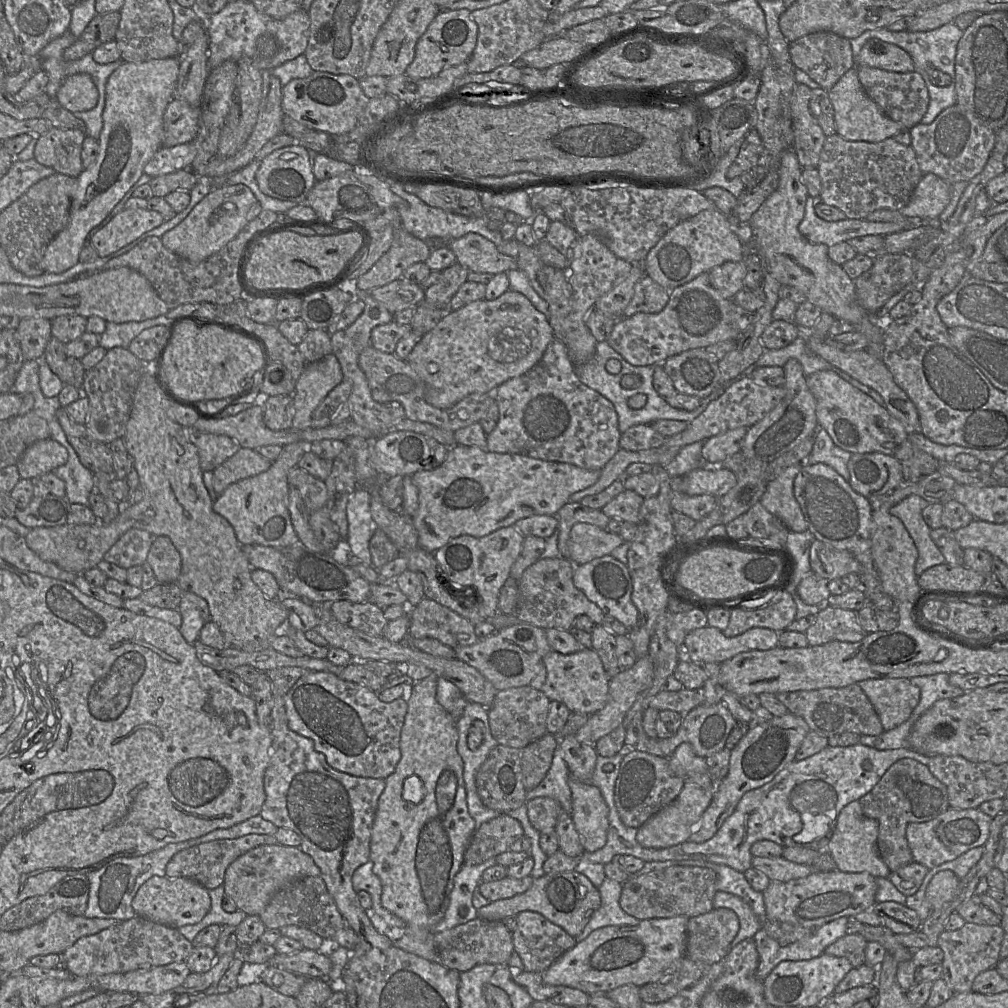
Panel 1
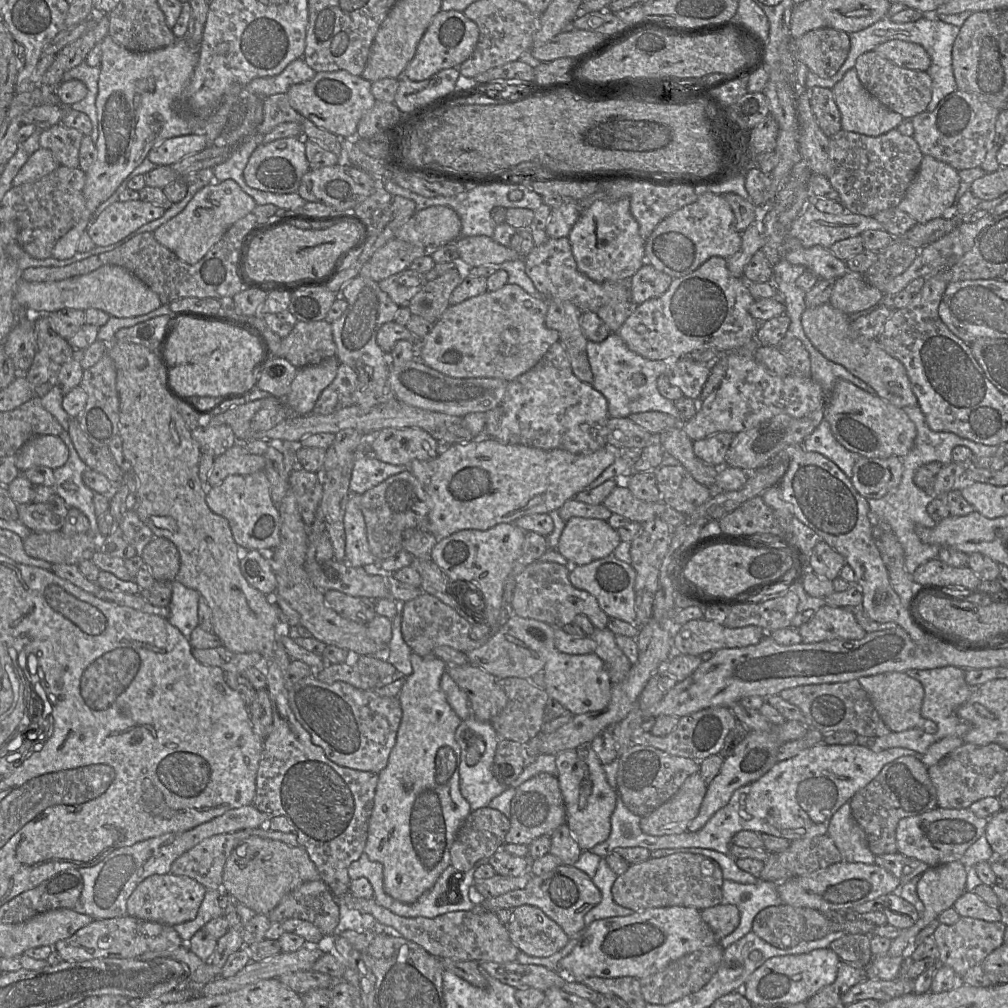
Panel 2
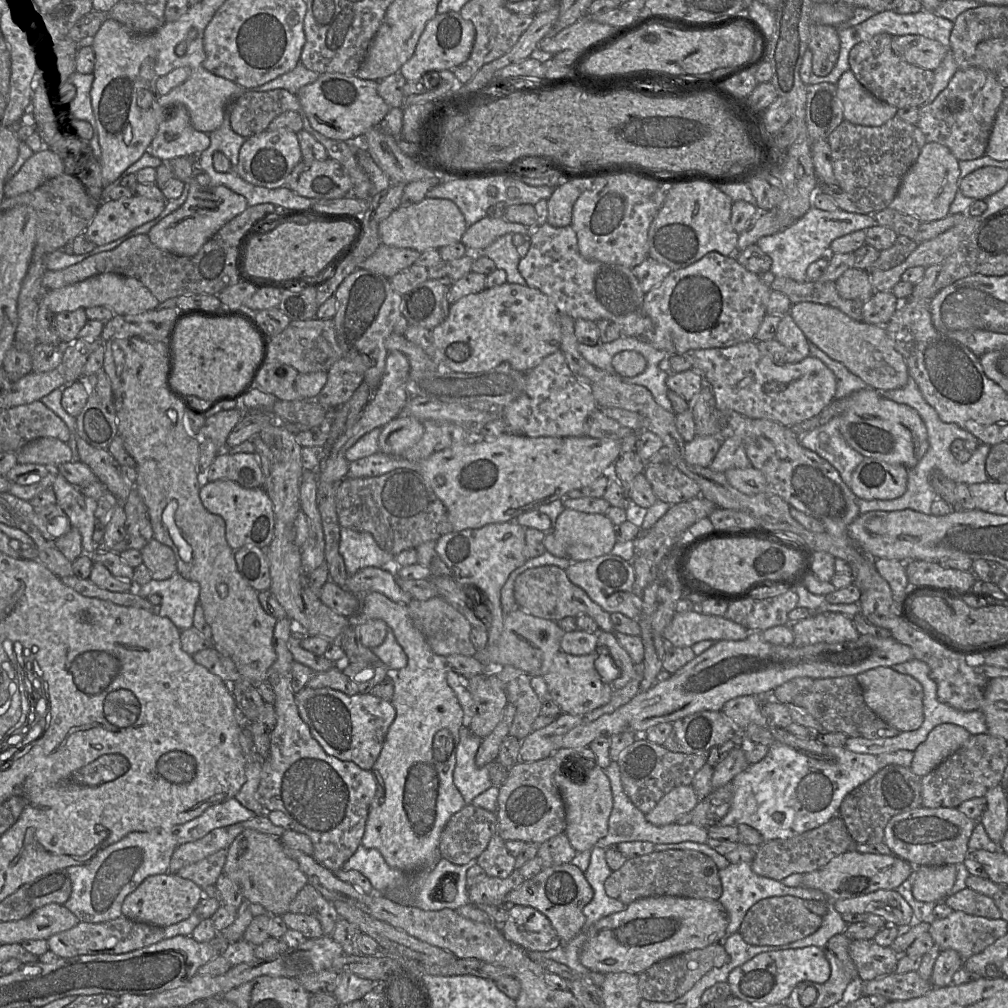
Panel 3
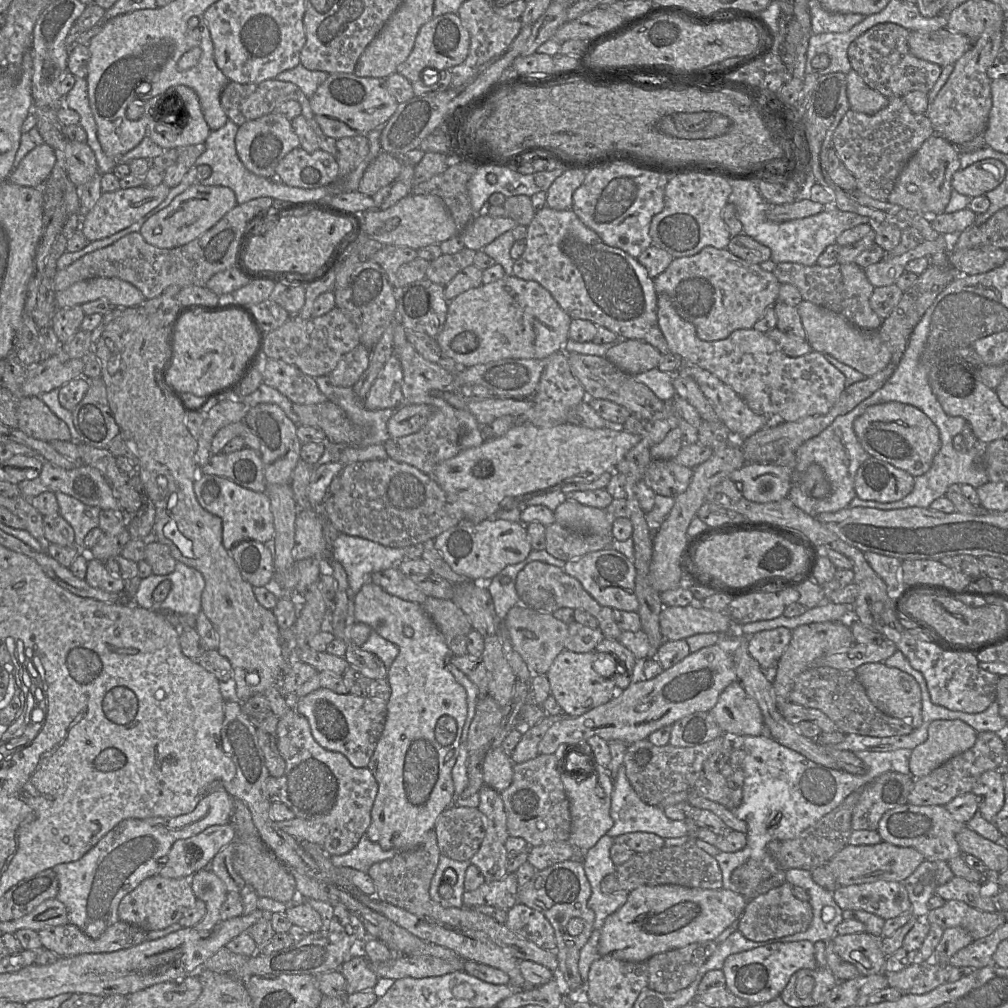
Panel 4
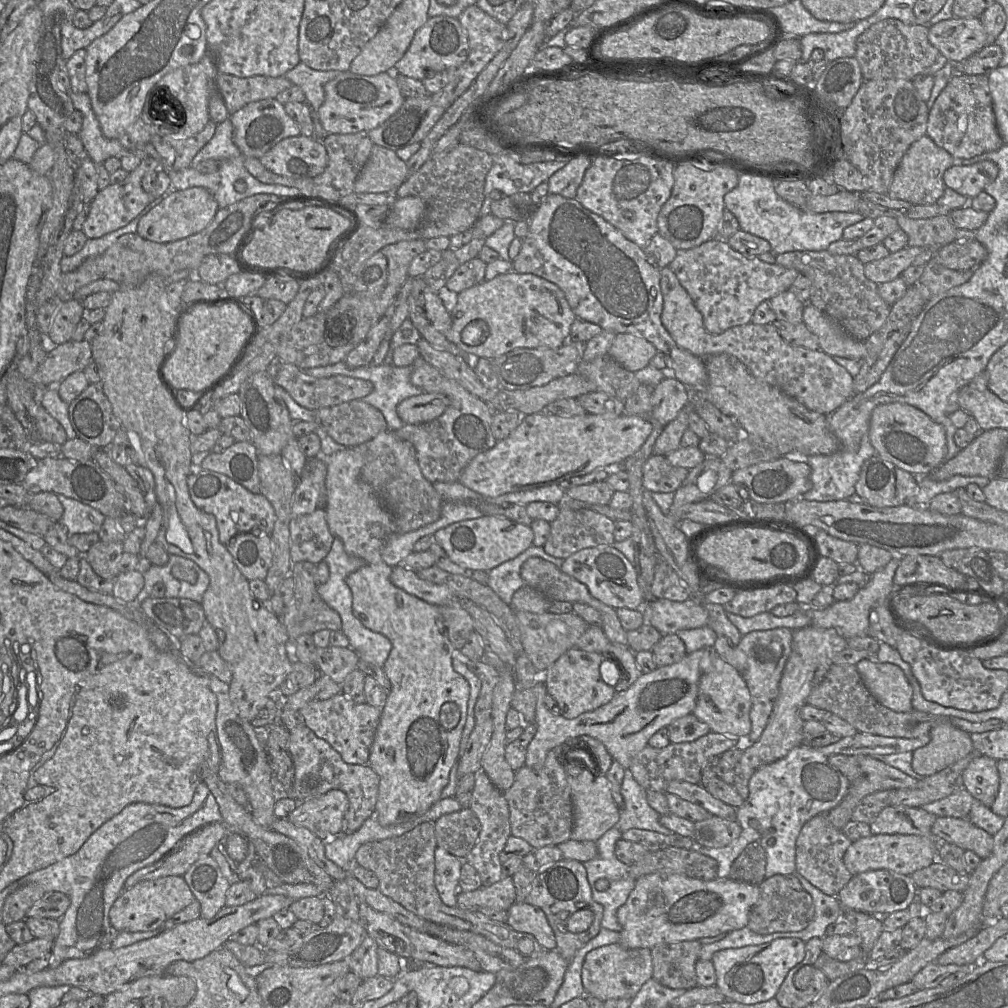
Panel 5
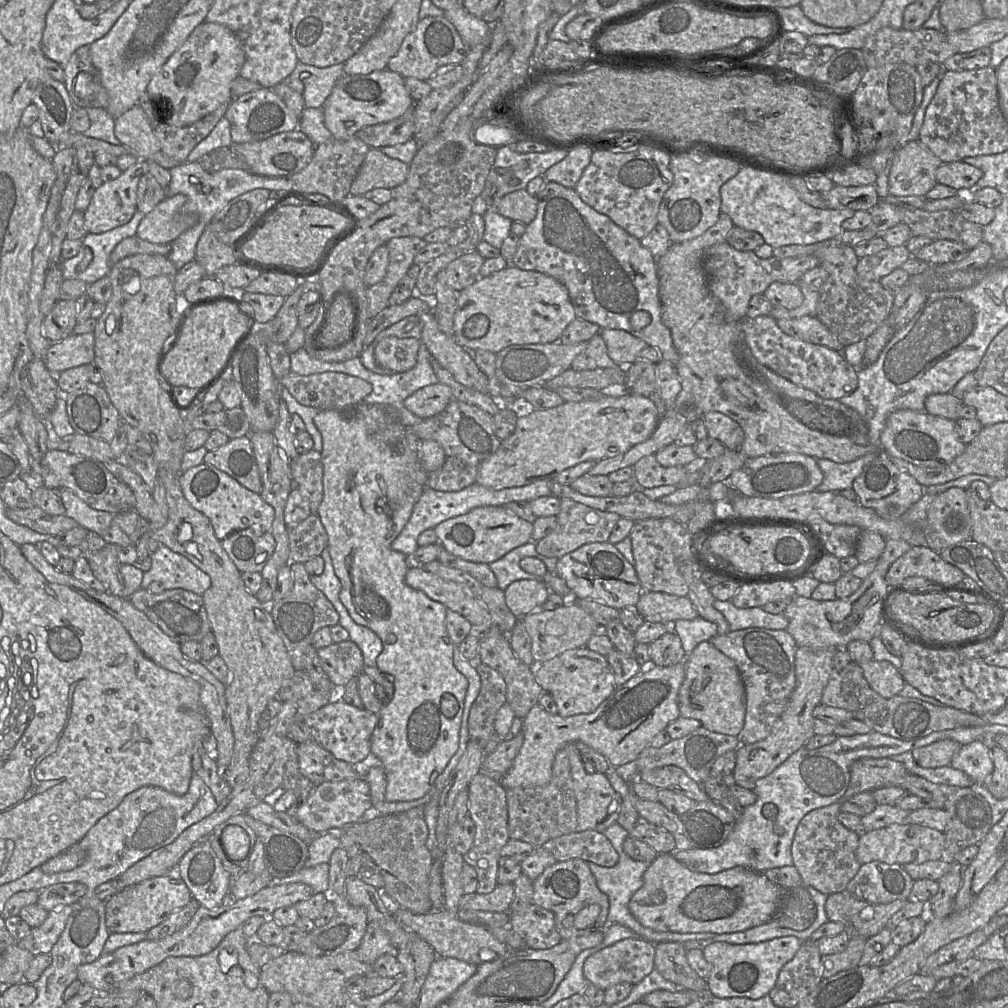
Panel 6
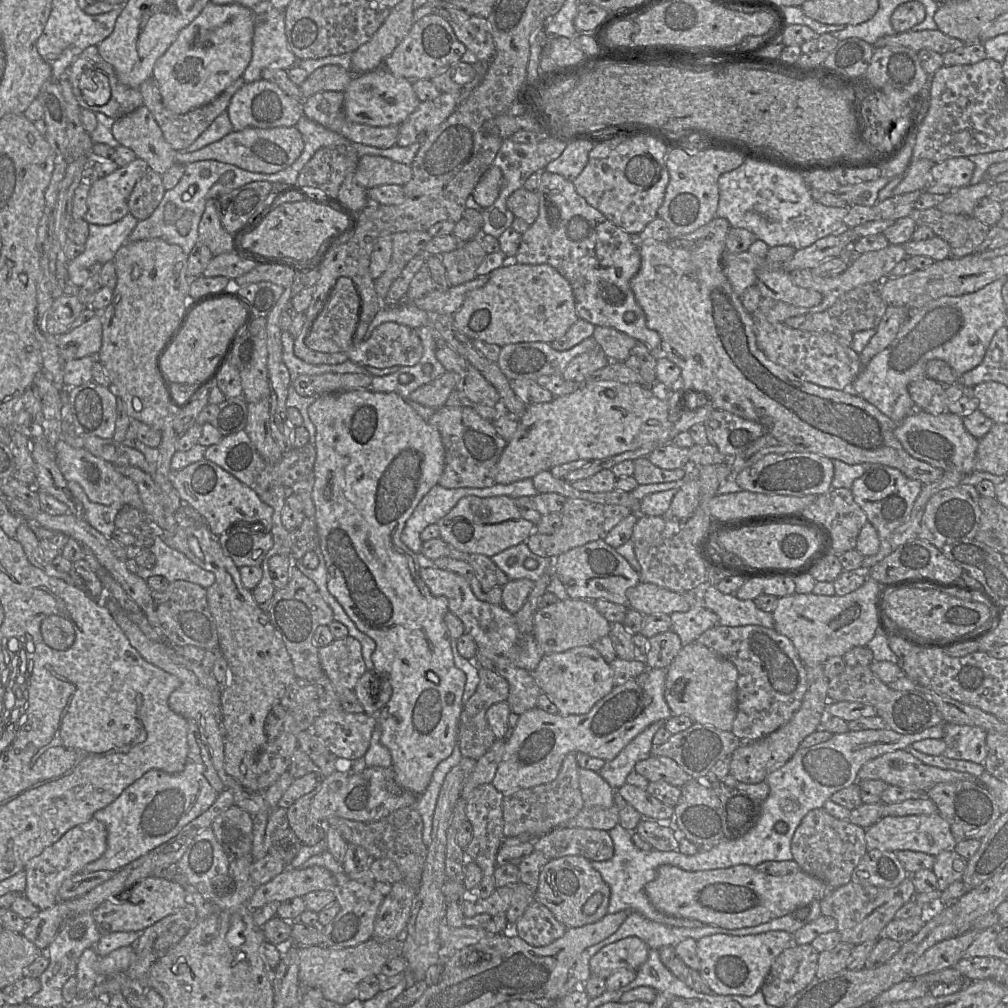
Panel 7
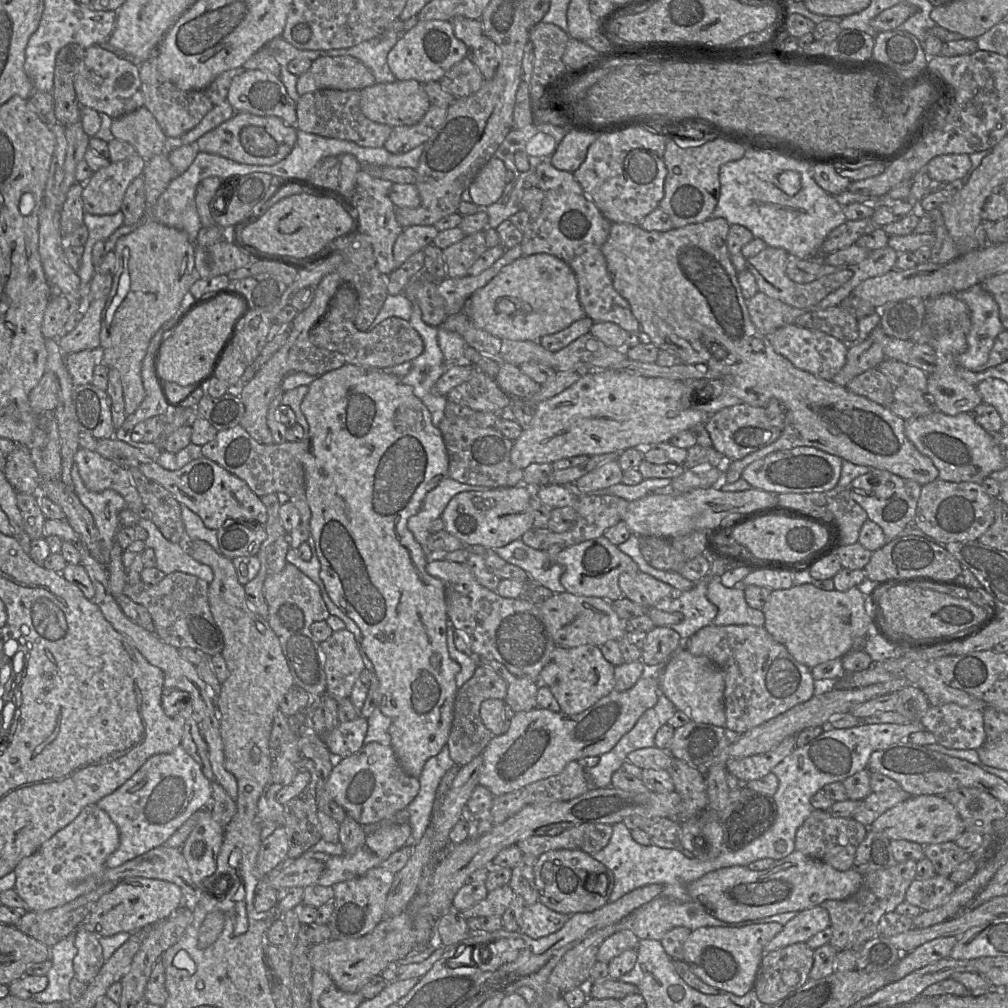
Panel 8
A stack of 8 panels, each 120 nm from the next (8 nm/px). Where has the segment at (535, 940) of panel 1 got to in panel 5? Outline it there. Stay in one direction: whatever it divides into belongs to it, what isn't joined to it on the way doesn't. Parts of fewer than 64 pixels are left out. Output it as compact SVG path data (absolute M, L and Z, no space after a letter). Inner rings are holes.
M515 902L508 910L506 922L515 931L533 935L546 950L556 950L557 942L548 919L539 907Z

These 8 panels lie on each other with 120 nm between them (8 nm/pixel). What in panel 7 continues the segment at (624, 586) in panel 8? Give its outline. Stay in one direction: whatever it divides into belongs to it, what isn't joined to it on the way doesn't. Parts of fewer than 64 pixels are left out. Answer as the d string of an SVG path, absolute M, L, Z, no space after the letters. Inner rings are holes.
M639 582L626 592L628 606L644 616L656 613L670 615L673 612L686 612L691 601L682 593L677 593L656 584Z

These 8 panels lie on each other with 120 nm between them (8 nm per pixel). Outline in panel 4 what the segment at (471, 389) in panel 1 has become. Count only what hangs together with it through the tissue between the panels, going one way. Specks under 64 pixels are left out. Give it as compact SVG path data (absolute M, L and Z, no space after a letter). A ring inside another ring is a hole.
M505 276L448 301L446 321L436 341L449 357L468 368L502 359L546 359L563 351L571 317L536 281Z

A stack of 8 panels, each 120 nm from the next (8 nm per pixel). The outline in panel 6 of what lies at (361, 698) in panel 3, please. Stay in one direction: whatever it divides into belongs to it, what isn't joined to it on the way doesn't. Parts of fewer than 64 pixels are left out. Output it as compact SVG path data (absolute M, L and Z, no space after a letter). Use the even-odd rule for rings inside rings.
M337 695L322 708L304 717L313 739L336 759L350 764L364 760L371 749L371 736L377 724L377 714L345 703Z

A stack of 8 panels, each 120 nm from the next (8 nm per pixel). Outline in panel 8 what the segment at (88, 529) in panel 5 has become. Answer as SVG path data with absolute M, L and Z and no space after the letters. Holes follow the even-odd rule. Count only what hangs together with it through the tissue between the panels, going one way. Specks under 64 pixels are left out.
M77 465L71 468L73 490L81 503L90 511L102 539L103 566L107 568L110 551L120 526L119 512L127 507L124 498L114 490L102 492L88 490L78 472Z

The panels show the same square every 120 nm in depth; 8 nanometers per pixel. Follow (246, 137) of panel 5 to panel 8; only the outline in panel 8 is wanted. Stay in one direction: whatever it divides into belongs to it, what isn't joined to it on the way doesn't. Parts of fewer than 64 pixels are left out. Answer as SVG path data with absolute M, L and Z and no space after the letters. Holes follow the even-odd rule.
M245 70L232 80L227 100L235 112L248 112L258 116L276 116L281 118L286 124L296 127L296 103L288 95L280 77L271 72Z

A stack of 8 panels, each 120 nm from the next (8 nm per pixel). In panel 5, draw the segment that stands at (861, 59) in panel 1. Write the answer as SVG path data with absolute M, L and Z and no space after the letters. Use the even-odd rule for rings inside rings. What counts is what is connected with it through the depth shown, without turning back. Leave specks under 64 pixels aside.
M980 18L942 20L929 28L929 42L949 62L960 62L987 45L987 32Z

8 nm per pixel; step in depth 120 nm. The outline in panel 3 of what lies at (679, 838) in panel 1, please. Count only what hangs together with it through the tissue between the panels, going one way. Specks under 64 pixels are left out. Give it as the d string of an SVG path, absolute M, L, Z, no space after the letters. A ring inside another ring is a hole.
M692 785L679 786L663 796L645 817L648 822L656 826L677 823L679 817L690 813L698 802L698 796Z

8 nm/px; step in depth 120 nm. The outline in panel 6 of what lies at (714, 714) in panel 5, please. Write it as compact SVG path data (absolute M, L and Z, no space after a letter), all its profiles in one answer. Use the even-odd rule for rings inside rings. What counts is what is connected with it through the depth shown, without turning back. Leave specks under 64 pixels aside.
M710 641L700 642L686 655L685 679L679 689L678 705L681 717L697 719L710 731L737 737L744 726L746 695L734 660Z

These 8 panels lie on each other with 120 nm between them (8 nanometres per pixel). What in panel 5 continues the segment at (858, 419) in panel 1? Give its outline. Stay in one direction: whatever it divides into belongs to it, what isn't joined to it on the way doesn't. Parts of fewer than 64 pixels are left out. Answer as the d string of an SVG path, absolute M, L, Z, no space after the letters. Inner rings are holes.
M887 403L874 408L870 419L869 438L876 454L914 476L929 475L947 454L945 428L920 409L906 403Z

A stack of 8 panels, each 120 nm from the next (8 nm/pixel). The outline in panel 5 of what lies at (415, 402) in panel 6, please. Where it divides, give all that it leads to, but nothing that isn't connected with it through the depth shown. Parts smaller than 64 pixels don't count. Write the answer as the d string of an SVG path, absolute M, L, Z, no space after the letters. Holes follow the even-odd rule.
M422 393L404 399L397 406L397 414L404 424L429 422L444 413L449 399L439 393Z

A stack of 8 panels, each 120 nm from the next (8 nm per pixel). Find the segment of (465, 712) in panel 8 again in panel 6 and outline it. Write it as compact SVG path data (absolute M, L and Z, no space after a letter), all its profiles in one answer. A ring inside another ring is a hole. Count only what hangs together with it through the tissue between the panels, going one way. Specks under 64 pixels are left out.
M475 662L481 679L480 692L473 702L468 718L469 739L485 747L494 734L494 720L499 708L506 703L506 683L495 669Z

